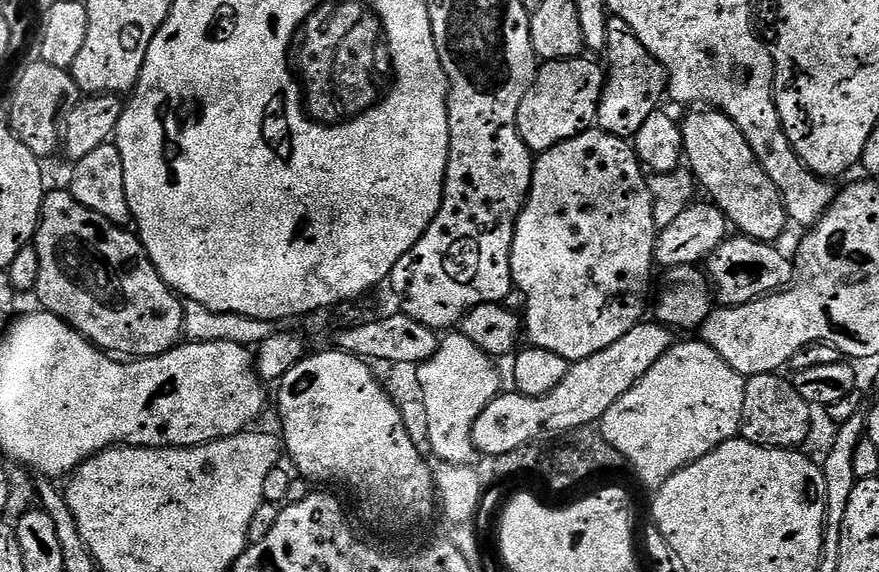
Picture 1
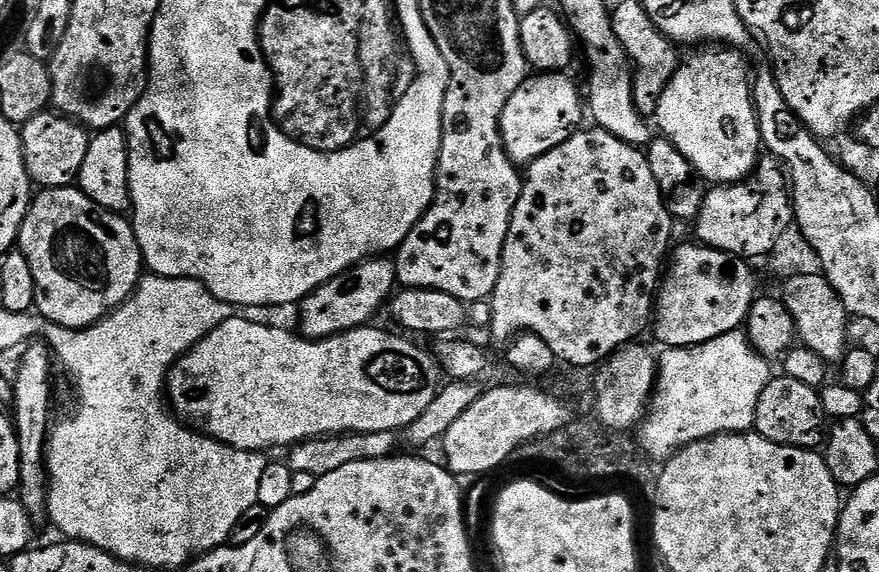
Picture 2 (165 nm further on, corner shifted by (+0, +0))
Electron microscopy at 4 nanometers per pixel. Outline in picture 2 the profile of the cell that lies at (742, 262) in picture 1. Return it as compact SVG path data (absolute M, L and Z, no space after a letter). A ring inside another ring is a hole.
M821 273L802 274L783 281L784 309L792 316L796 324L796 335L803 347L814 350L818 358L829 362L839 362L844 359L844 353L850 347L848 341L848 323L850 317L844 304L836 296L836 291L830 286L828 279Z

